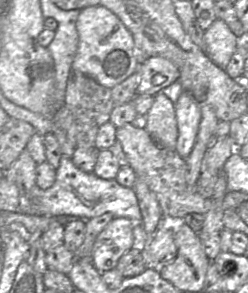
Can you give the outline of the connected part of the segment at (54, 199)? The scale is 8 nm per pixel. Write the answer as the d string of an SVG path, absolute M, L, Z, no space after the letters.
M62 154L59 167L56 169L56 179L54 184L43 190L43 195L38 199L32 199L30 193L30 212L22 212L30 215L41 215L49 217L76 217L88 220L93 217L111 213L114 217L124 217L133 222L141 222L142 216L134 188L120 185L115 179L108 180L97 177L94 173L87 173L78 169L71 158Z

